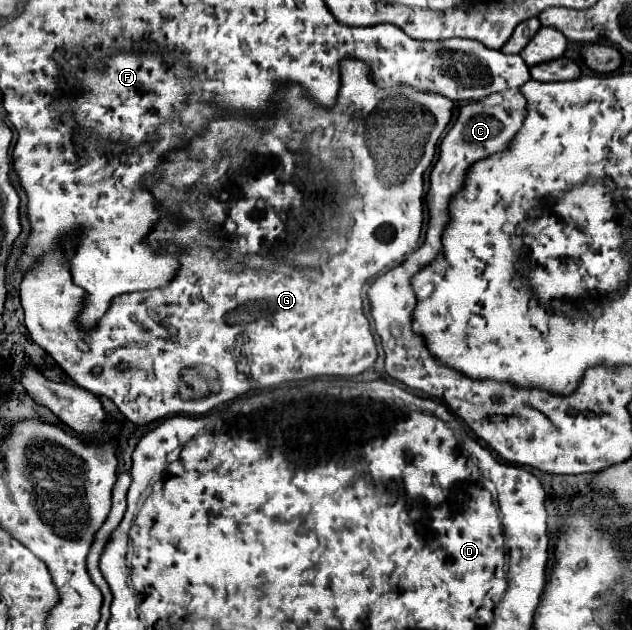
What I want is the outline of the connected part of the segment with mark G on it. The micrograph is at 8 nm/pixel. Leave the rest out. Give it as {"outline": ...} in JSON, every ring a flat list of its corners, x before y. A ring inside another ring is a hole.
{"outline":[[343,61,341,63,341,91,339,91,339,101,337,107,325,109,311,105,297,87,289,85,287,89,283,89,283,99,281,105,283,109,279,109,277,115,273,117,245,117,243,111,230,114,219,114,210,119,209,126,212,130,208,131,209,135,205,137,195,138,193,145,189,151,175,151,171,153,169,161,163,163,163,167,159,167,159,171,155,171,155,179,159,181,149,181,147,187,149,191,155,195,155,199,165,205,171,207,171,211,181,213,183,217,189,219,189,225,195,225,195,257,191,257,191,261,187,261,185,265,185,273,177,275,173,279,173,283,165,289,154,289,143,292,135,292,123,295,119,299,113,301,111,309,101,317,101,321,97,323,97,327,89,333,83,333,77,323,75,317,81,311,81,303,83,303,83,289,75,287,69,275,69,269,65,265,65,257,63,253,55,251,51,255,47,255,45,263,33,271,29,271,23,281,21,281,21,305,25,309,25,323,27,329,33,337,33,341,43,347,57,363,59,367,83,389,95,393,95,395,105,395,109,397,119,411,135,425,149,425,157,419,169,417,169,415,205,415,211,409,225,405,229,401,233,401,235,397,248,393,251,389,266,389,292,384,297,382,305,382,321,377,343,377,350,378,363,373,365,369,369,369,375,359,378,357,377,347,375,347,375,339,371,335,371,327,367,317,363,315,363,301,361,301,361,289,367,281,367,277,377,275,379,271,383,271,385,267,393,267,395,263,401,263,405,259,405,255,415,250,419,235,421,235,421,225,423,225,423,173,425,169,431,165,433,155,435,155,435,145,443,133,443,129,447,127,447,123,451,121,451,109,453,109,453,101,443,97,443,95,435,95,435,93,423,93,417,91,413,87,395,87,395,89,379,89,377,85,373,85,371,77,367,75,369,69,363,61],[248,137,251,138,251,144,246,142],[228,149,231,152,245,150,249,153,247,157,243,157,234,164,225,175,222,171,216,170,217,163,228,158,223,157,221,151],[277,243,285,243,287,251,299,251,299,260,307,260,307,267,301,267,291,264,295,267,289,269,289,263,285,264,285,260,277,260,277,249,274,245],[207,245,223,245,223,247,215,247,211,251,203,249]]}

